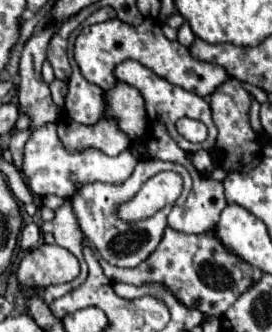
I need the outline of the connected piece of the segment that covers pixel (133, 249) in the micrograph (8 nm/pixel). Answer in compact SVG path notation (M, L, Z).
M139 160L139 164L135 166L133 170L133 176L131 180L127 180L125 184L103 184L103 182L91 182L91 184L85 184L75 196L73 196L73 212L79 220L79 226L85 234L85 238L89 238L91 246L99 252L99 256L103 260L107 260L109 264L113 266L119 266L119 268L135 268L139 266L155 248L157 244L161 242L161 236L163 236L163 230L167 228L167 214L169 210L173 208L171 204L165 206L161 212L145 218L145 220L137 220L137 222L123 222L115 208L127 200L131 200L137 190L141 190L141 186L147 182L147 178L155 176L157 172L163 172L163 170L173 170L177 172L183 180L185 180L185 192L181 194L181 198L177 200L177 204L183 204L187 194L189 194L189 188L191 188L191 176L189 172L179 166L179 164L173 164L173 162L163 162L163 160Z

